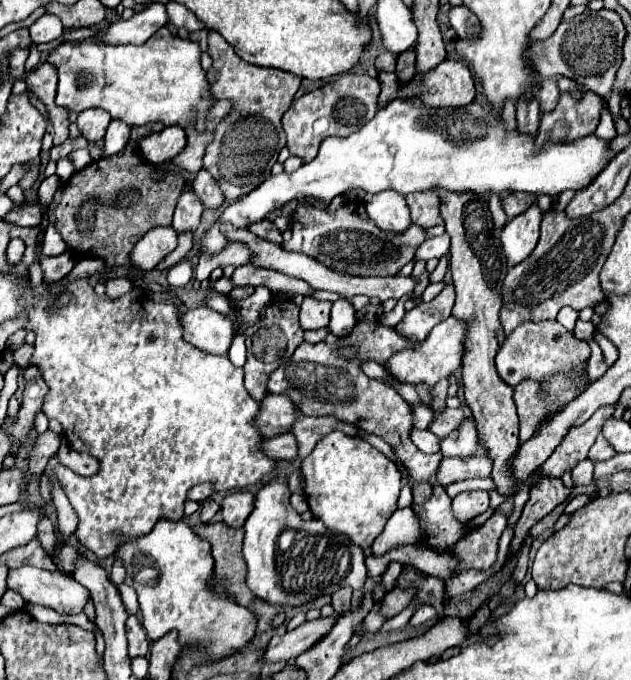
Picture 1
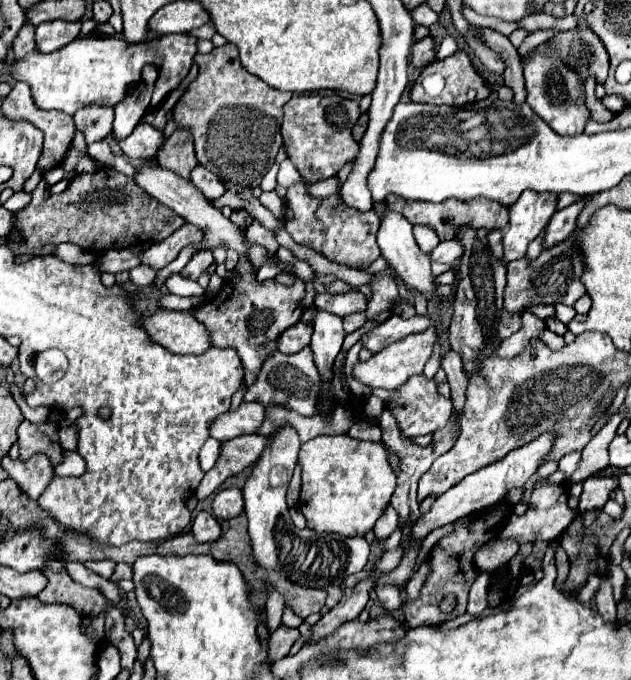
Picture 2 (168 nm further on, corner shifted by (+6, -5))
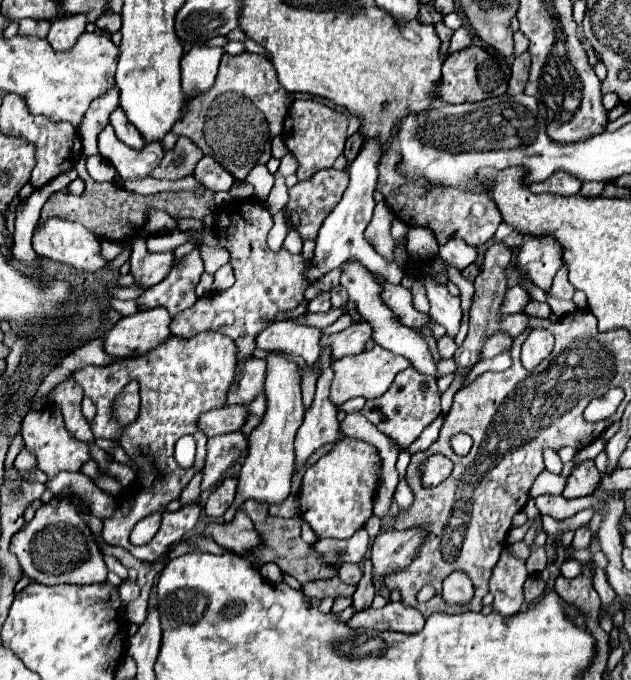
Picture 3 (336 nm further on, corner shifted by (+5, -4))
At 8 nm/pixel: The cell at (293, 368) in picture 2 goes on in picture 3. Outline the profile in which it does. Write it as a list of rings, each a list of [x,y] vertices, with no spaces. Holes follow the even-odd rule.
[[[249,358],[237,368],[237,376],[229,388],[227,404],[249,404],[257,394],[263,394],[267,364],[265,360]]]

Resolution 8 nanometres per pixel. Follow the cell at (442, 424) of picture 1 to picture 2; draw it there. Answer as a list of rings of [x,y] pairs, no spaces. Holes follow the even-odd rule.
[[[414,375],[410,377],[402,387],[396,389],[394,397],[386,403],[386,409],[390,409],[390,413],[394,415],[400,433],[406,437],[416,437],[416,435],[426,435],[426,433],[434,433],[440,427],[444,427],[450,421],[450,413],[452,413],[452,401],[448,397],[442,397],[436,391],[436,383],[434,379],[426,379],[424,375]]]

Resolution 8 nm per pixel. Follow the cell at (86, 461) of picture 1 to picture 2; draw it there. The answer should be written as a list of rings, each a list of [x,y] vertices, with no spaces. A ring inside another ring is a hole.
[[[66,451],[64,461],[60,465],[56,465],[54,471],[60,477],[80,477],[84,473],[84,467],[86,467],[86,463],[84,463],[84,459],[78,453]]]

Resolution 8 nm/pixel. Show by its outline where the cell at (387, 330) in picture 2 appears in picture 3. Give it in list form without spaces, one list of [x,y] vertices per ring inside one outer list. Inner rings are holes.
[[[361,322],[361,324],[353,324],[349,328],[345,328],[343,332],[337,332],[331,336],[321,336],[321,346],[329,344],[331,356],[333,356],[333,360],[337,360],[337,358],[351,356],[351,354],[365,350],[365,344],[367,344],[367,340],[371,340],[371,334],[373,334],[371,324]]]

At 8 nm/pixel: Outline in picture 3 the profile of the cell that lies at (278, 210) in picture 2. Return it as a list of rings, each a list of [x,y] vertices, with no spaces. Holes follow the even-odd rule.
[[[255,166],[255,168],[249,172],[247,182],[255,186],[255,198],[257,198],[259,202],[265,202],[269,196],[269,192],[271,192],[271,188],[273,188],[273,182],[275,182],[275,180],[273,180],[273,176],[269,174],[269,170],[267,170],[265,166]]]

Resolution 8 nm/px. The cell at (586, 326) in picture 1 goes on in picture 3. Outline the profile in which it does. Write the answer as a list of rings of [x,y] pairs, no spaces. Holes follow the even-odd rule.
[[[529,302],[529,306],[525,308],[525,312],[529,316],[537,316],[537,318],[549,318],[551,316],[549,304],[539,304],[539,302]]]

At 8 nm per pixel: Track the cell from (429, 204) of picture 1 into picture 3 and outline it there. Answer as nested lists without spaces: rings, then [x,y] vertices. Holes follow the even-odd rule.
[[[389,150],[379,160],[379,182],[377,188],[383,194],[389,208],[395,212],[399,220],[405,220],[409,226],[427,226],[433,230],[439,244],[449,242],[451,238],[461,238],[471,246],[481,246],[493,238],[501,220],[499,208],[485,192],[469,192],[457,188],[433,188],[429,190],[423,182],[411,182],[397,172],[399,152]]]

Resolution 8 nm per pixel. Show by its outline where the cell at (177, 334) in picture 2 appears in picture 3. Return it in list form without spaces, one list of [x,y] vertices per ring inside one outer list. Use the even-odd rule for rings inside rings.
[[[165,308],[123,316],[103,338],[103,350],[115,358],[143,356],[171,336],[171,316]]]

